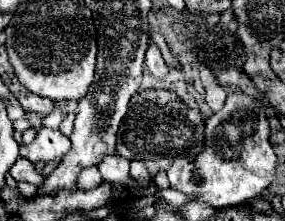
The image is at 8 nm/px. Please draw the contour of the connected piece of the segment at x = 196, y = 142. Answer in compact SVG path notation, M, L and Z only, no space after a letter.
M143 90L131 98L127 116L117 132L117 152L127 160L143 160L155 176L177 156L195 156L203 148L203 118L197 110L183 104L173 92Z

